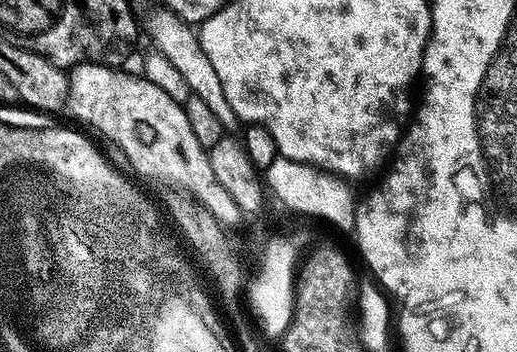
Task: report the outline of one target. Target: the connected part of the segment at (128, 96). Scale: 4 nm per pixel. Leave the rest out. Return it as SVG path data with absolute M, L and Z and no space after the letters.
M84 61L81 65L76 65L70 70L67 78L67 104L65 106L66 112L71 112L73 116L79 121L84 121L87 125L92 125L97 132L106 139L112 146L127 150L127 153L131 153L131 161L135 161L135 165L139 165L139 169L143 169L143 173L159 173L160 176L171 177L172 180L183 182L183 185L188 185L191 189L195 189L195 192L199 193L199 197L203 198L203 201L207 201L207 204L211 206L211 209L215 210L215 213L229 213L229 221L235 221L237 205L231 199L229 192L223 193L223 189L219 189L219 185L215 185L217 181L212 181L211 173L213 168L207 164L208 150L204 149L201 143L197 143L197 135L193 135L193 127L189 127L189 119L187 118L186 108L182 104L175 102L161 89L157 87L156 83L153 83L138 72L126 73L126 68L116 67L114 65L105 65L102 63L96 63L93 61Z

